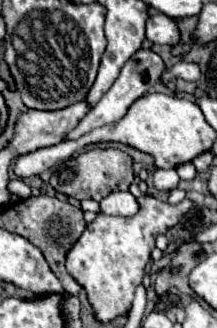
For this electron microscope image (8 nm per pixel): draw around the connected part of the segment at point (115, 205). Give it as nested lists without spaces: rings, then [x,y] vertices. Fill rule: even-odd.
[[[119,192],[119,194],[109,194],[103,198],[101,212],[109,216],[135,216],[139,212],[139,202],[131,192]]]

